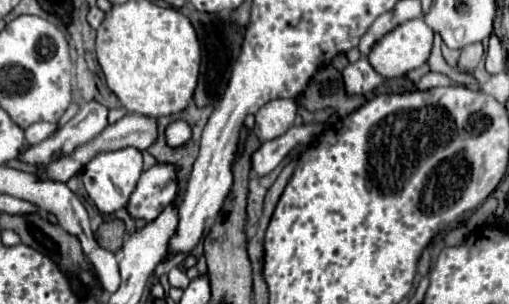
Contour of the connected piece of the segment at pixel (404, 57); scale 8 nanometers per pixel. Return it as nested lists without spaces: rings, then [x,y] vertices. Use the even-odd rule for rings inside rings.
[[[410,19],[402,25],[398,25],[394,31],[386,33],[370,51],[368,61],[374,67],[374,71],[386,79],[398,79],[404,77],[408,71],[422,67],[432,51],[432,41],[434,41],[434,33],[432,29],[422,21],[422,19]]]

